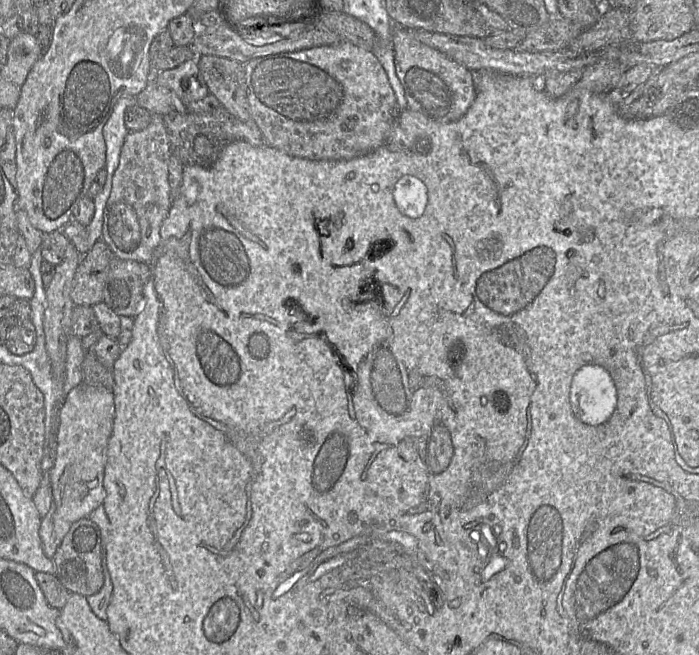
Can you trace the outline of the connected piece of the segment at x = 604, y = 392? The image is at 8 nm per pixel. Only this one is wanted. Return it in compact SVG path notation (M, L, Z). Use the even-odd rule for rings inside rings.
M599 365L583 366L575 373L569 396L577 418L592 425L605 422L617 403L614 381Z

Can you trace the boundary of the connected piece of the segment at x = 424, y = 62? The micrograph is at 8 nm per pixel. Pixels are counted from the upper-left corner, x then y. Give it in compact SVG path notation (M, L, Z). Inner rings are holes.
M394 25L391 36L396 74L406 96L406 109L439 122L454 122L475 99L472 72L440 51L419 42L408 28Z

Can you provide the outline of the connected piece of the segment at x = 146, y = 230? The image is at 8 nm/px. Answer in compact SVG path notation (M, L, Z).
M152 114L145 129L127 133L103 212L101 238L116 257L147 265L151 260L160 242L161 225L172 202L168 182L170 157L171 145L162 115Z

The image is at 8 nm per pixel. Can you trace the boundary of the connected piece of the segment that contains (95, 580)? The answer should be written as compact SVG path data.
M89 517L74 522L52 558L55 576L70 593L85 597L98 593L104 585L101 531Z

